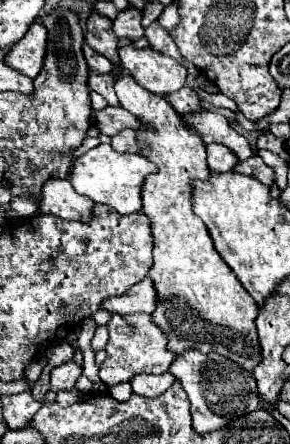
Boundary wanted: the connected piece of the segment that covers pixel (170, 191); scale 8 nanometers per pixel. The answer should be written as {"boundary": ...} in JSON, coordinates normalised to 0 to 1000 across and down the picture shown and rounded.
{"boundary":[[[441,167],[400,180],[400,216],[421,243],[434,243],[441,252],[483,266],[490,284],[469,293],[483,347],[545,374],[545,387],[503,396],[497,419],[490,419],[490,477],[517,491],[524,536],[531,536],[524,545],[531,590],[510,622],[517,631],[531,631],[531,649],[545,653],[545,685],[524,707],[524,721],[572,752],[579,761],[572,779],[607,802],[655,784],[683,784],[683,793],[697,797],[752,793],[807,811],[834,829],[869,833],[897,811],[890,806],[897,779],[890,779],[883,730],[876,730],[890,712],[890,689],[876,671],[834,649],[834,640],[821,640],[821,626],[807,622],[807,613],[779,604],[779,590],[752,577],[745,559],[731,554],[731,536],[710,509],[662,477],[662,437],[669,437],[662,414],[669,405],[710,405],[710,396],[724,392],[717,369],[710,369],[710,329],[697,311],[676,302],[676,293],[662,293],[655,279],[641,279],[641,266],[621,252],[607,252],[559,216],[531,216],[524,207],[503,207],[490,194],[448,180]]]}

